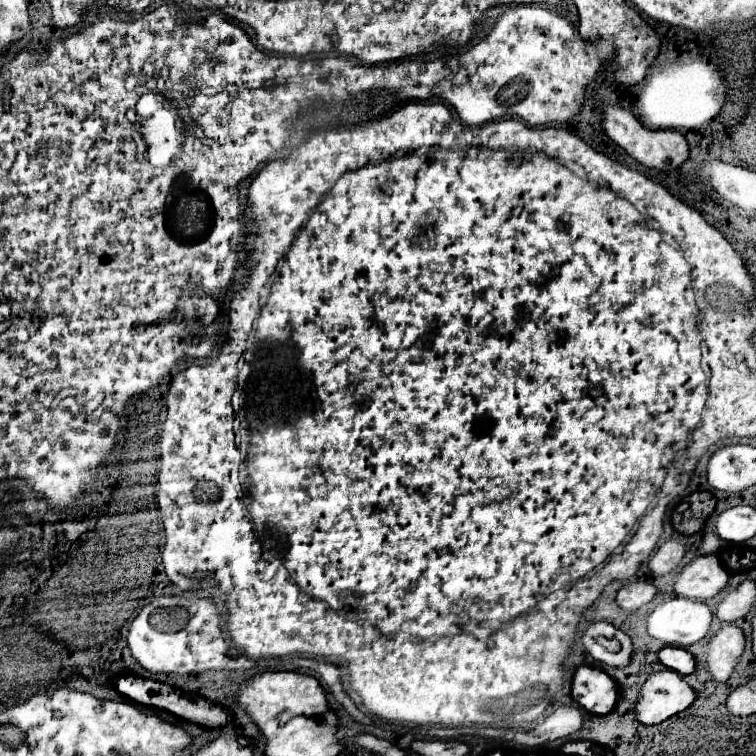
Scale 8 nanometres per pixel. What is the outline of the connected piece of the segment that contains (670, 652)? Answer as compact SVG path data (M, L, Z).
M663 647L663 649L659 649L657 659L659 659L661 665L665 665L667 669L677 671L679 675L689 675L695 669L693 655L687 653L685 649L679 649L679 647Z

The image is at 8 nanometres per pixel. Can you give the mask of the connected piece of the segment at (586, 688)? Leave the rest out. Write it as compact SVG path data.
M579 665L571 679L571 697L587 711L605 715L617 701L617 685L601 669Z

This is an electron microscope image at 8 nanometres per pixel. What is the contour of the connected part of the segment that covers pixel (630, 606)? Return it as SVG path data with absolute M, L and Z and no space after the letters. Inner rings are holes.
M631 581L617 591L617 605L627 611L637 611L645 603L649 603L655 595L655 587L647 581Z

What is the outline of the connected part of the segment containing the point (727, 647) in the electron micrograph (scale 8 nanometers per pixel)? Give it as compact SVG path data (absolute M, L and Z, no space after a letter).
M735 625L721 627L705 645L705 667L717 681L727 681L745 647L743 631Z

